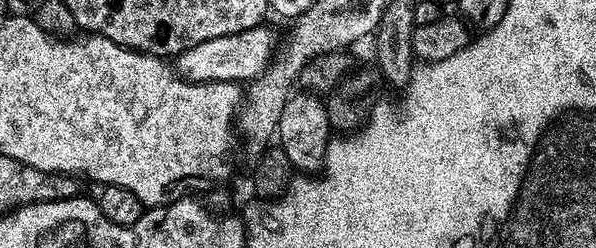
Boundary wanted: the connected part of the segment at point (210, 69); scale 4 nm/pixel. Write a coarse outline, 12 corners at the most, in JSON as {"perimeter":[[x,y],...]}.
{"perimeter":[[267,24],[179,53],[187,81],[251,83],[277,48]]}

